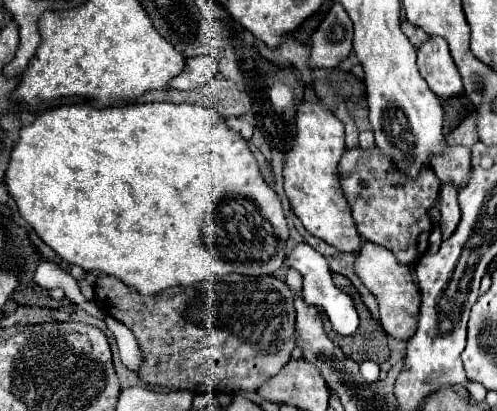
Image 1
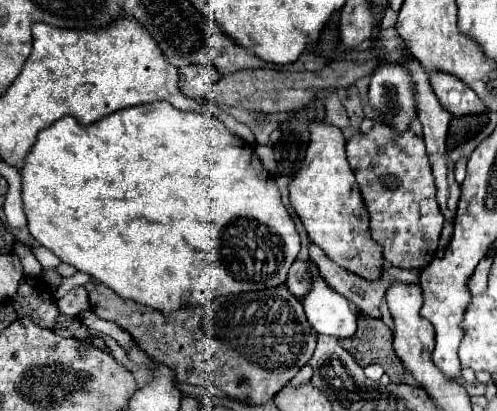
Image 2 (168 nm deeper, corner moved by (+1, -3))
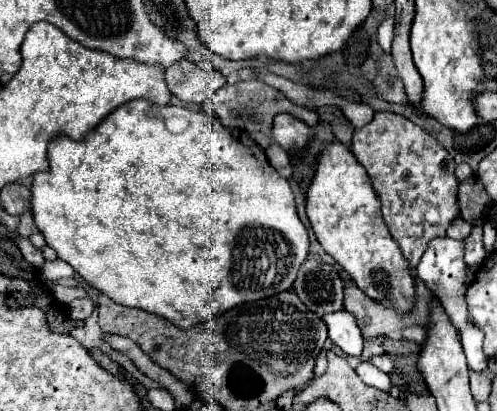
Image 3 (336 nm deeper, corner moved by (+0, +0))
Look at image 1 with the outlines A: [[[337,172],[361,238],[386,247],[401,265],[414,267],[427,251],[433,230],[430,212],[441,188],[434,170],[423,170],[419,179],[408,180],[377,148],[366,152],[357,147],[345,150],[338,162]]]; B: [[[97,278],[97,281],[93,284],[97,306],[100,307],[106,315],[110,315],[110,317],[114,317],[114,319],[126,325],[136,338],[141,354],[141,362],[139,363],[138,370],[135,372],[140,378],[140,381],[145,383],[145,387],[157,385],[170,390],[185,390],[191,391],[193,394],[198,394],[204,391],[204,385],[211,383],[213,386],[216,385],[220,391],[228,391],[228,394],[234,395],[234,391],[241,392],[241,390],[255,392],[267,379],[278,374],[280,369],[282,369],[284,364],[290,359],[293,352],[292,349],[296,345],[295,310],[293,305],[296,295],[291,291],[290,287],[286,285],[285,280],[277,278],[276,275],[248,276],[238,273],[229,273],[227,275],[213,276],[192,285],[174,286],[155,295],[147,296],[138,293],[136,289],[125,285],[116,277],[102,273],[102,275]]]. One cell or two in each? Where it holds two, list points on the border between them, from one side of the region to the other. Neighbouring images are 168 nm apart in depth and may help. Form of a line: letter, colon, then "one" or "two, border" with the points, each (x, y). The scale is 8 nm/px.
A: one
B: one

